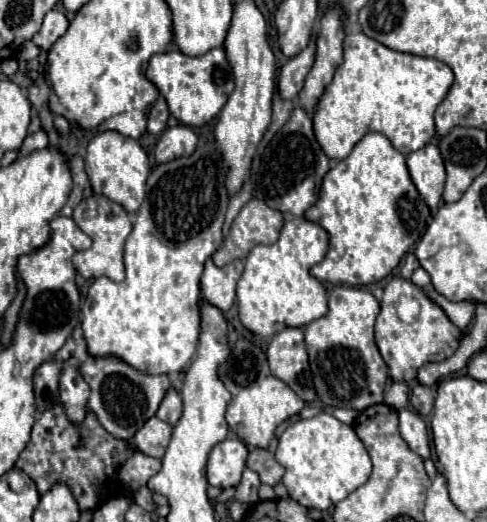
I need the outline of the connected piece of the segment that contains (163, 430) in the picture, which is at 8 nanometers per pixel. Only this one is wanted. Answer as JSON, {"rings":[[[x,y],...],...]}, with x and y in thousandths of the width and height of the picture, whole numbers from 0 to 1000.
{"rings":[[[306,801],[290,824],[273,835],[273,851],[285,866],[318,877],[335,877],[343,851],[351,843],[351,816],[343,808],[331,808],[326,801]]]}

